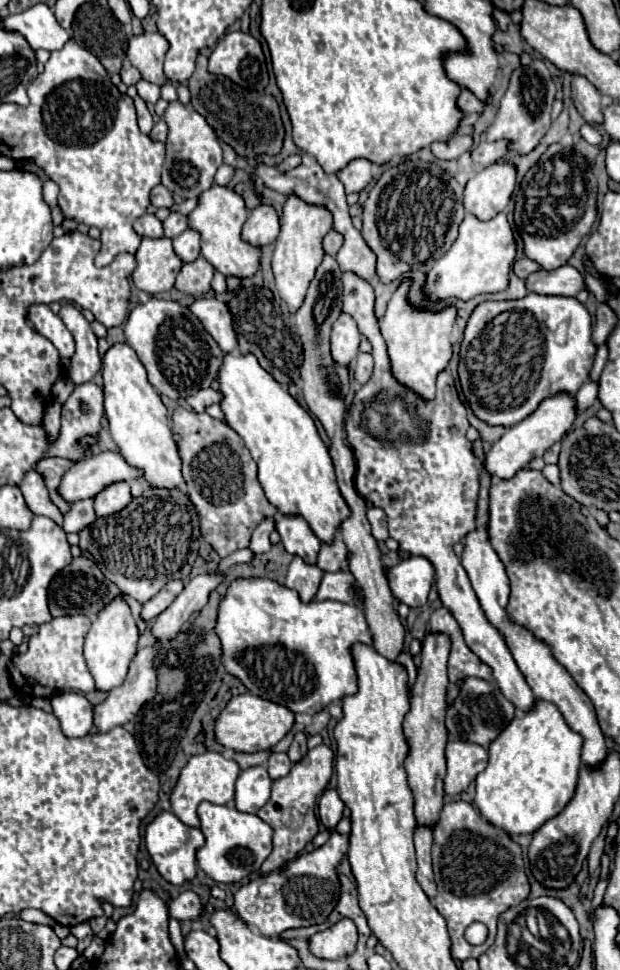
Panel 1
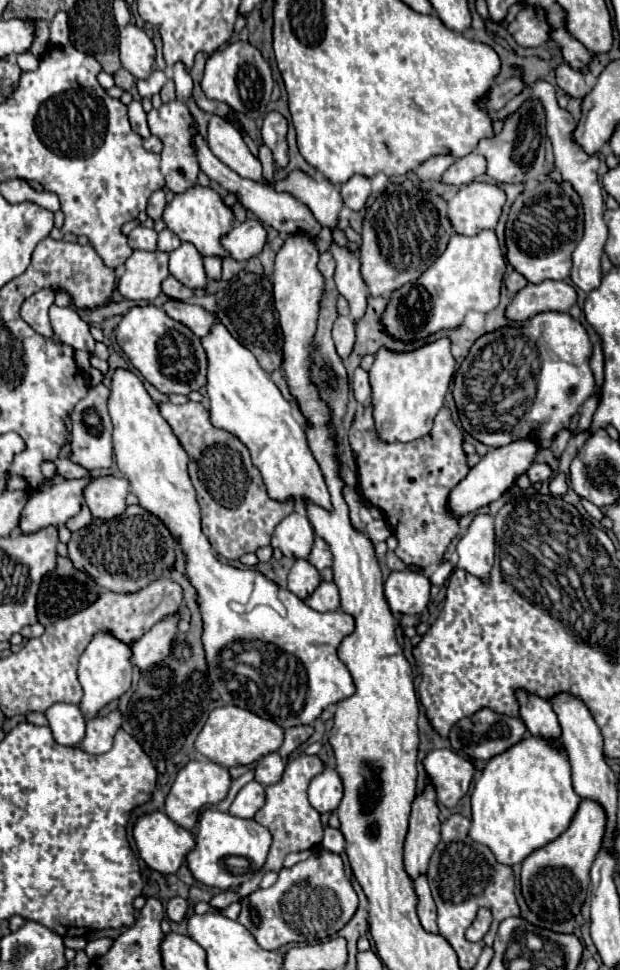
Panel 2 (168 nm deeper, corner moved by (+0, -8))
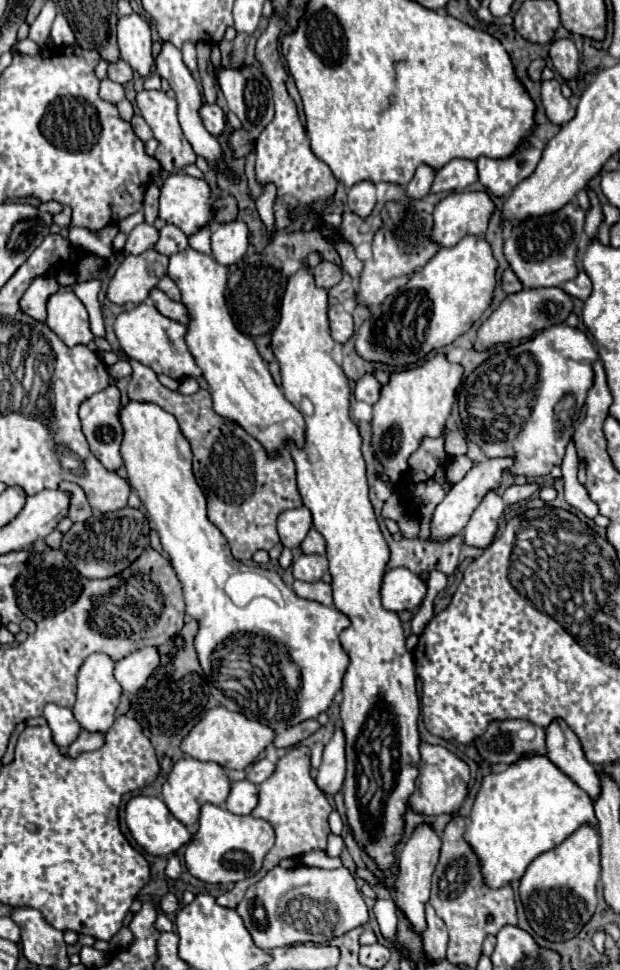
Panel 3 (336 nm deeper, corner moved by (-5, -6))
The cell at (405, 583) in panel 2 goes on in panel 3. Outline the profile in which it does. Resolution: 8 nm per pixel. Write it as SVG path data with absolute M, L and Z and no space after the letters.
M394 568L384 574L382 580L382 606L392 612L420 608L426 598L426 584L420 576L408 568Z

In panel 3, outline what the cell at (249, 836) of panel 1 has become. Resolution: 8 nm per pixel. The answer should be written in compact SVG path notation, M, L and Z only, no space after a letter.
M204 804L198 820L198 832L186 846L184 860L192 876L202 882L228 884L254 876L262 868L262 860L274 846L274 830L266 820L254 816L236 816L222 806Z

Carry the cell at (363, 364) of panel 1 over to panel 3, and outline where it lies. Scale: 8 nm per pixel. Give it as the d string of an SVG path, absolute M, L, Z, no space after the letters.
M364 374L356 382L354 396L356 396L356 400L364 400L368 404L374 404L378 400L378 396L380 396L380 384L378 384L378 380L372 374Z

